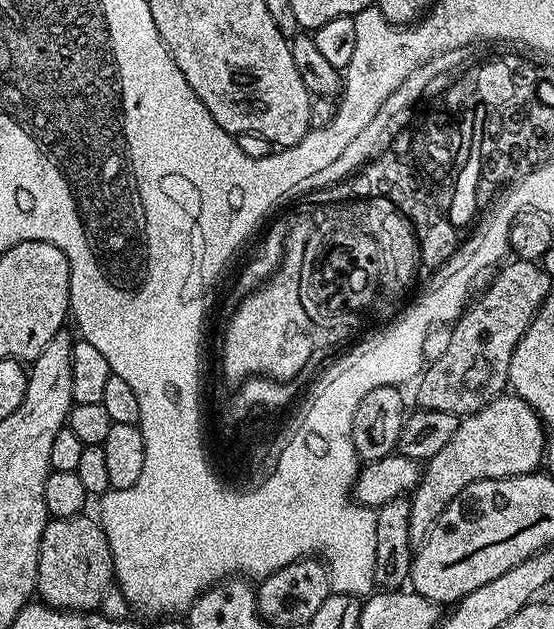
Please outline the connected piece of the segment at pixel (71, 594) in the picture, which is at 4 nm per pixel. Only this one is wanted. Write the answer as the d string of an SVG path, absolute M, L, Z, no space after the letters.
M82 513L62 519L53 517L43 529L37 562L36 594L46 607L56 607L59 611L91 611L100 608L104 595L114 586L113 554L105 531L96 518L88 519L87 516L88 514Z

